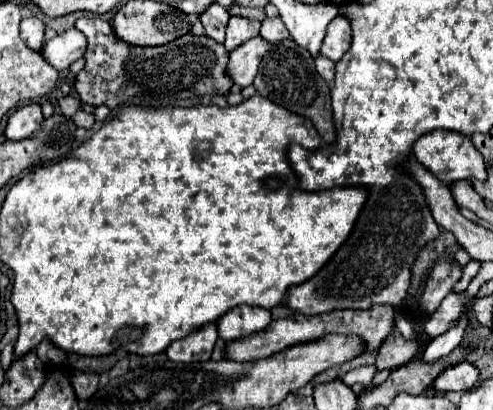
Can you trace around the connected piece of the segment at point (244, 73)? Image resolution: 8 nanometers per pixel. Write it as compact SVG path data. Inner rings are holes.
M253 37L249 41L245 41L243 45L239 45L235 51L229 53L229 63L227 63L227 77L233 79L233 83L237 83L239 87L247 87L253 83L257 69L259 69L259 61L261 57L267 53L271 45L267 41L263 41L261 37Z

